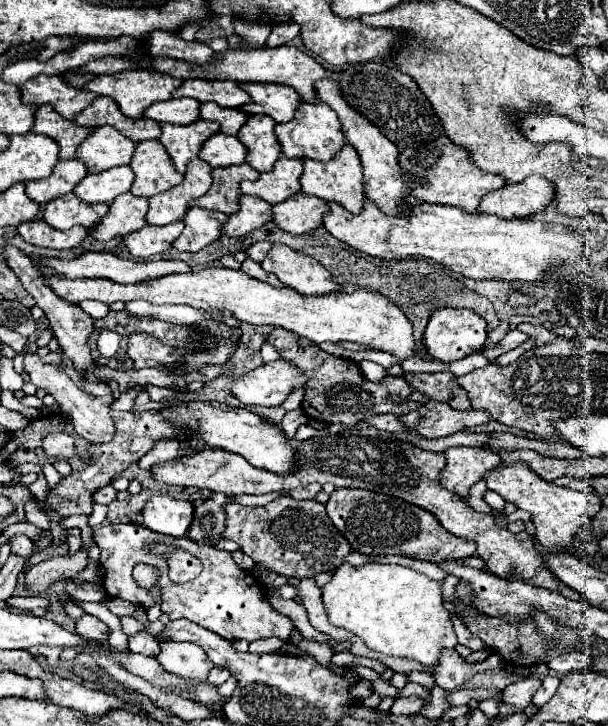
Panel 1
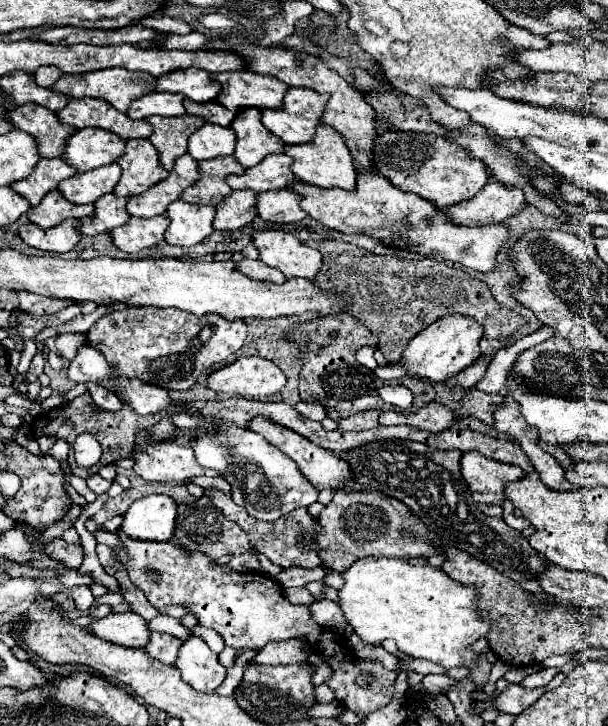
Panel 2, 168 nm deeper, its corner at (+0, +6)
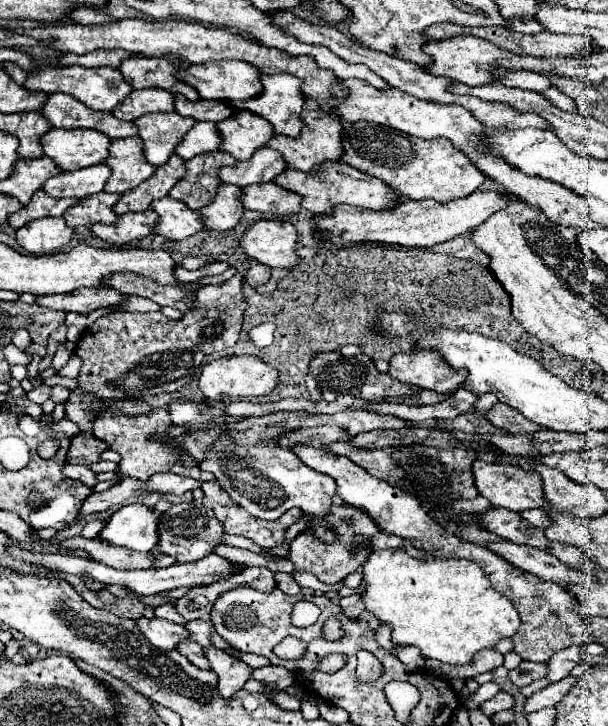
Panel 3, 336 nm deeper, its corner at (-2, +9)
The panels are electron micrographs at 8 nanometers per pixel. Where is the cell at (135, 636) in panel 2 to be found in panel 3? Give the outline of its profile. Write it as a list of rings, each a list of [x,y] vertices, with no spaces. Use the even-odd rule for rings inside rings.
[[[139,617],[135,619],[135,623],[139,625],[139,631],[149,639],[151,645],[159,647],[159,649],[175,649],[175,645],[183,639],[189,637],[187,629],[183,625],[165,621],[165,619],[147,619],[147,617]]]

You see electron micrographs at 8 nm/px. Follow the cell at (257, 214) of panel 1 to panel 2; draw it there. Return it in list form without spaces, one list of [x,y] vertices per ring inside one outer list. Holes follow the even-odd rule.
[[[235,190],[219,206],[213,220],[215,230],[241,230],[257,216],[255,192]]]

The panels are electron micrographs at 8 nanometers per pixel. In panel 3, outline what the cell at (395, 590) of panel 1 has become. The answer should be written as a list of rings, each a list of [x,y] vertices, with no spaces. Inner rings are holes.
[[[375,551],[363,563],[363,581],[359,585],[361,599],[381,623],[391,627],[391,641],[401,647],[417,647],[423,657],[437,659],[449,665],[467,665],[475,653],[493,647],[499,639],[511,637],[519,623],[519,613],[513,603],[497,593],[477,563],[465,559],[415,559],[405,551]]]

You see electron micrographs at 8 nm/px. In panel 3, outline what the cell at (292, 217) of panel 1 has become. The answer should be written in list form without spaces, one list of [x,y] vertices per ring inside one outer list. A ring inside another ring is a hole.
[[[263,183],[243,189],[243,205],[263,215],[293,215],[301,209],[301,197],[275,183]]]

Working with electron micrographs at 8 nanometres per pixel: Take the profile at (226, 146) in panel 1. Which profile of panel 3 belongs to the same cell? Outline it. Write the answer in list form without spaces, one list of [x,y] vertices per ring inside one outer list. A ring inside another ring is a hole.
[[[195,123],[193,129],[183,137],[183,141],[177,145],[177,155],[183,159],[191,159],[201,153],[211,153],[219,149],[223,143],[221,133],[217,131],[215,123]]]

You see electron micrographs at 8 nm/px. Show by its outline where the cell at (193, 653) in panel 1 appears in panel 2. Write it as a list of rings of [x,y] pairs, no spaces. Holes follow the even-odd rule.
[[[197,636],[183,642],[177,664],[183,680],[195,690],[213,694],[227,676],[227,670],[219,664],[217,654]]]

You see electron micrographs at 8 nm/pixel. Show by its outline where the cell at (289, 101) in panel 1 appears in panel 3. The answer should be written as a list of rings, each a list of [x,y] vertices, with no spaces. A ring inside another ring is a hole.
[[[209,61],[191,65],[179,73],[185,83],[197,89],[201,99],[247,101],[263,93],[261,75],[243,61]]]

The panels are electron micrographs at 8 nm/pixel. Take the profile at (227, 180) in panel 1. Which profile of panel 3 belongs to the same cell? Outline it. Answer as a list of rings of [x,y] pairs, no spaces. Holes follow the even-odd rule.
[[[211,151],[189,159],[187,175],[169,191],[169,197],[185,201],[191,209],[203,209],[203,205],[209,205],[215,199],[215,193],[221,185],[217,171],[223,165],[235,163],[237,159],[223,151]]]

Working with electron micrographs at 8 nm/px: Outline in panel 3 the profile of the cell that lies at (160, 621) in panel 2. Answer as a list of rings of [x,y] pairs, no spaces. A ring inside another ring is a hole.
[[[195,619],[195,621],[185,623],[185,629],[189,629],[189,631],[191,631],[191,641],[199,643],[201,647],[209,647],[209,645],[211,645],[211,641],[209,641],[209,633],[213,631],[211,621],[207,621],[207,623],[205,623],[205,621]]]

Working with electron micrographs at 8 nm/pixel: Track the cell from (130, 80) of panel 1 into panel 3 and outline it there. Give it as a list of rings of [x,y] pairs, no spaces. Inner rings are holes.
[[[69,65],[69,67],[43,67],[39,71],[33,71],[29,79],[25,81],[25,87],[31,91],[45,91],[45,93],[69,93],[75,99],[83,101],[87,107],[97,109],[97,111],[113,111],[133,89],[123,81],[123,75],[117,69],[111,67],[97,67],[97,69],[87,69],[79,65]]]

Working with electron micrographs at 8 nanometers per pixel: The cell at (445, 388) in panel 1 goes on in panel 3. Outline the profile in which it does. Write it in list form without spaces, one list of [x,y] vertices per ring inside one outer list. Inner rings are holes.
[[[503,403],[493,405],[489,411],[483,413],[483,417],[489,419],[491,425],[495,425],[501,431],[511,433],[511,435],[517,435],[517,433],[535,433],[535,431],[541,429],[533,421],[527,421],[527,417],[523,417],[519,411],[511,409],[509,405],[503,405]]]

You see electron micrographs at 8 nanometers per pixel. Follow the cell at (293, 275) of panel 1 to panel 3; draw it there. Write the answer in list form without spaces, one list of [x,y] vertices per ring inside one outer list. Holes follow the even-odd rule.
[[[259,219],[243,235],[241,245],[251,259],[263,265],[285,271],[299,265],[297,231],[289,221]]]

